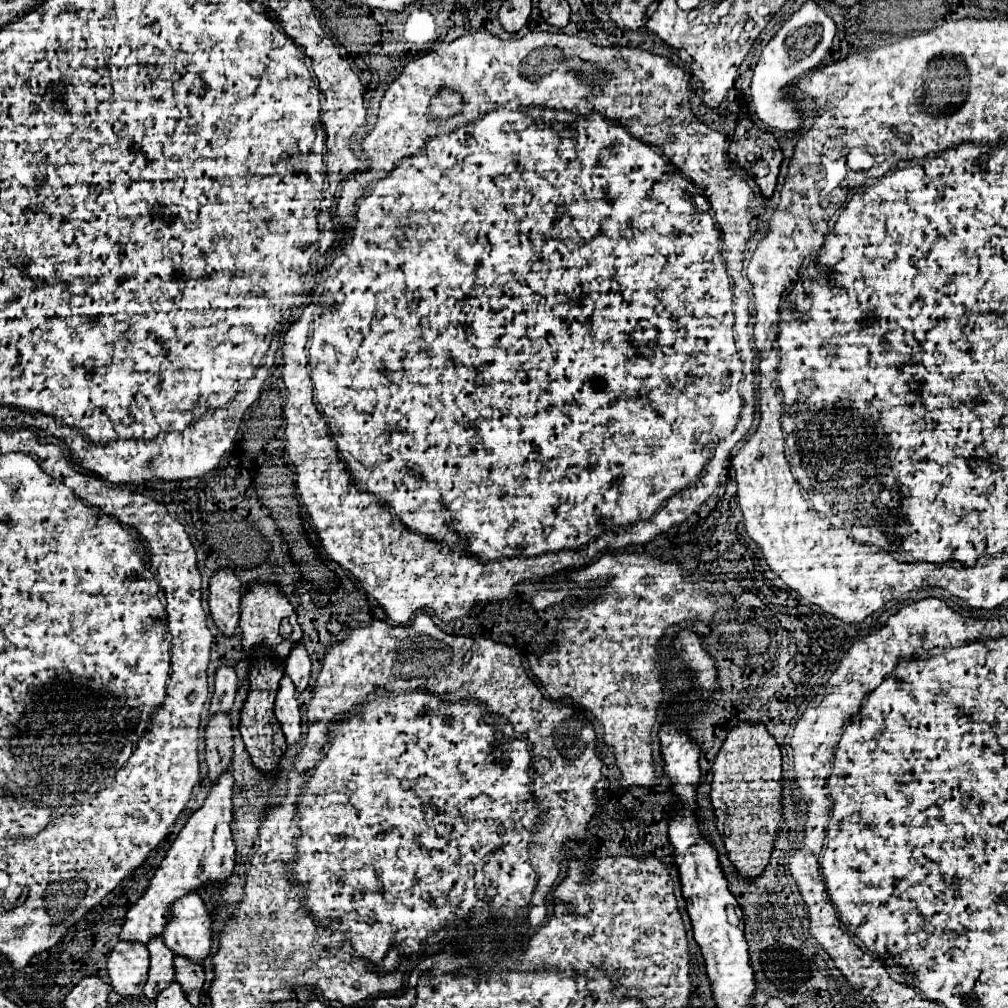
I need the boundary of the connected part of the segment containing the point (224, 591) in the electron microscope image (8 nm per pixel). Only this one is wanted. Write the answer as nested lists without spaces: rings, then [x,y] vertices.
[[[217,571],[209,585],[209,609],[225,637],[233,637],[241,617],[241,583],[233,571]]]

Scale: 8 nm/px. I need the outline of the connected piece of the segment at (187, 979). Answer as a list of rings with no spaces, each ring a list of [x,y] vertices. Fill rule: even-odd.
[[[175,957],[175,981],[181,985],[189,1003],[199,1007],[199,993],[205,983],[203,967],[193,965],[193,961],[185,961],[183,957]]]

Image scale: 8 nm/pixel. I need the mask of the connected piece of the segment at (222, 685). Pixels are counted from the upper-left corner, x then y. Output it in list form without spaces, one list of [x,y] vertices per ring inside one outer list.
[[[221,667],[215,673],[215,693],[209,705],[209,717],[217,713],[231,713],[237,693],[237,675],[233,667]]]

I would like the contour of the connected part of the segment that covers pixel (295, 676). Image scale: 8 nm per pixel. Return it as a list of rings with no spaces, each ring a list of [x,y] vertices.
[[[303,643],[295,645],[287,663],[285,663],[285,673],[289,673],[291,681],[295,683],[295,689],[297,693],[305,691],[307,685],[309,685],[309,673],[311,673],[311,661],[309,661],[309,655],[303,647]]]

